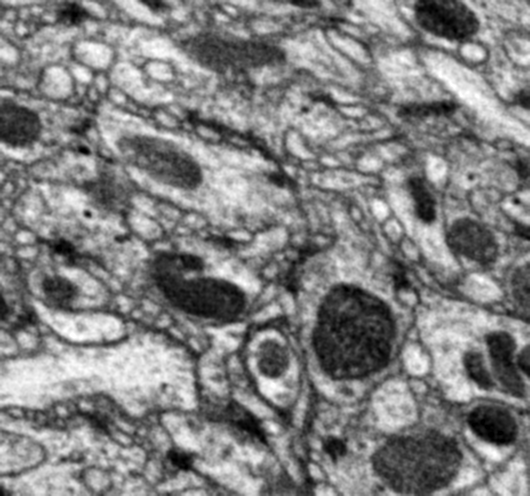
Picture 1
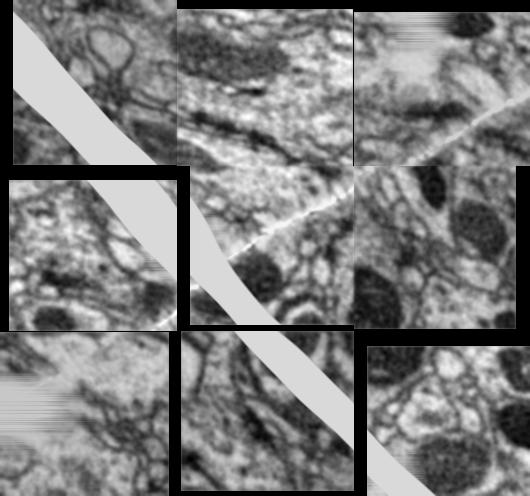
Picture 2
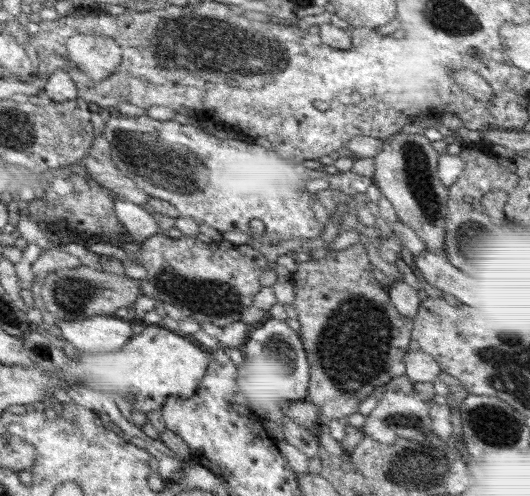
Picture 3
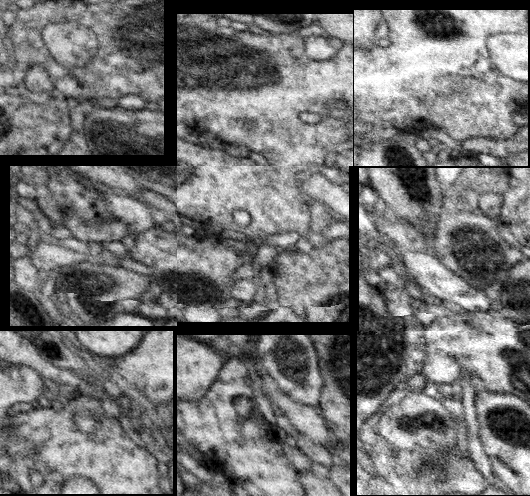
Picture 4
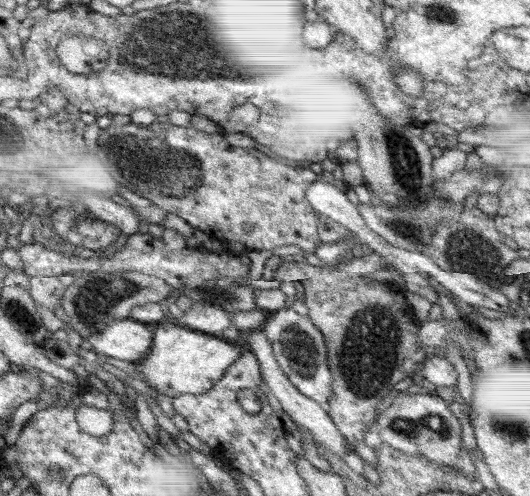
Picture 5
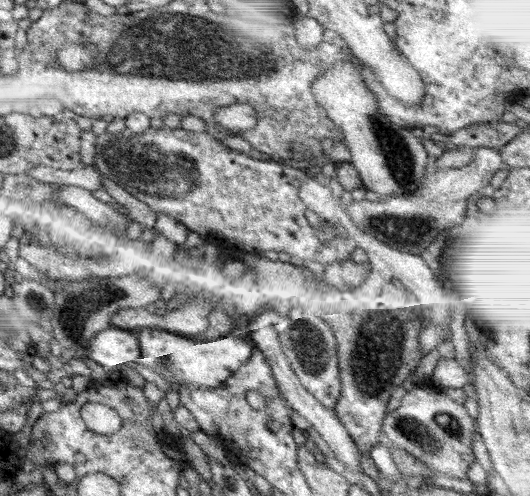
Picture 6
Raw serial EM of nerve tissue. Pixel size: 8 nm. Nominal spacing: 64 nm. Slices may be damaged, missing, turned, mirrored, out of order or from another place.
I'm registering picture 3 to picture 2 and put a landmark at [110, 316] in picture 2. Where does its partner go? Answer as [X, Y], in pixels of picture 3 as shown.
[120, 287]

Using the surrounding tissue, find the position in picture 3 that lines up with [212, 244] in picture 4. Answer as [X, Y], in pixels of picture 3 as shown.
[229, 253]

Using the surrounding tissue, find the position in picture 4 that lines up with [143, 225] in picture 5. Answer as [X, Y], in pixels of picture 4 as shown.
[153, 218]

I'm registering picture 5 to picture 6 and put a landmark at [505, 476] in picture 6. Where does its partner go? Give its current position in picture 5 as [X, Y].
[499, 477]

